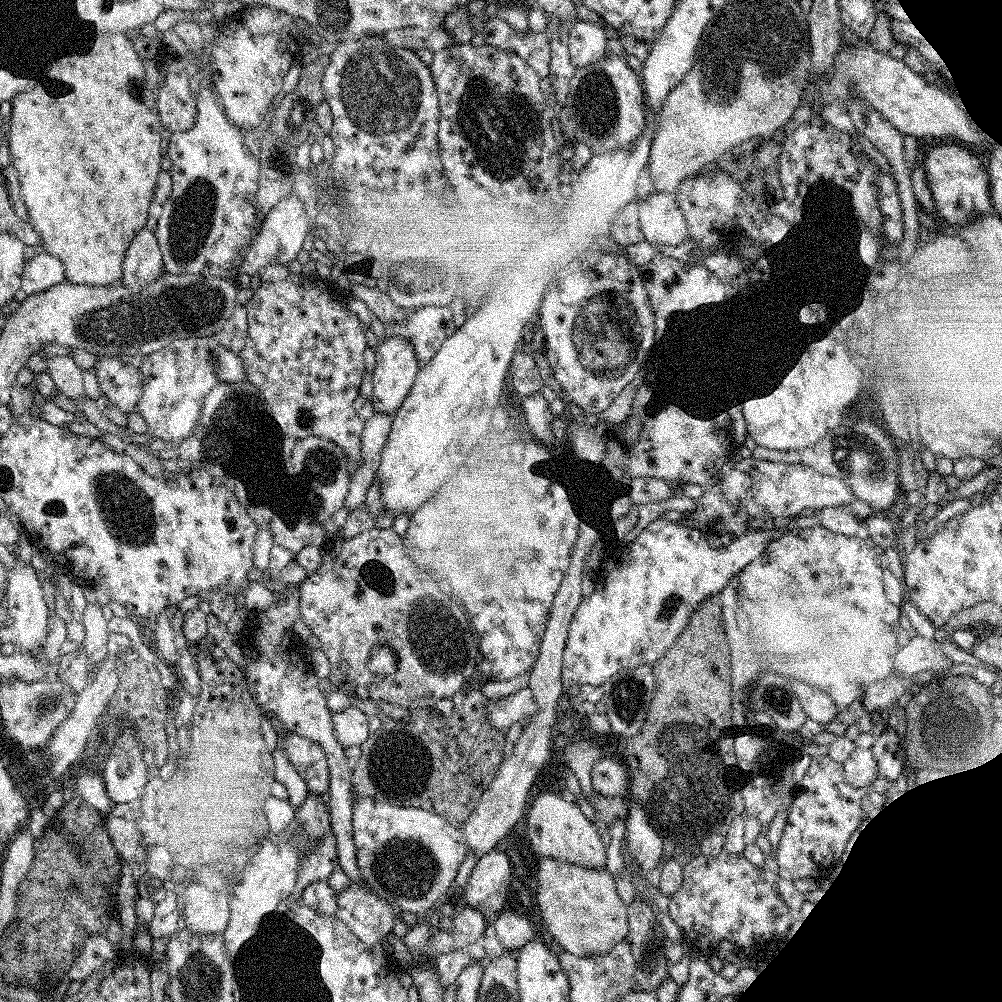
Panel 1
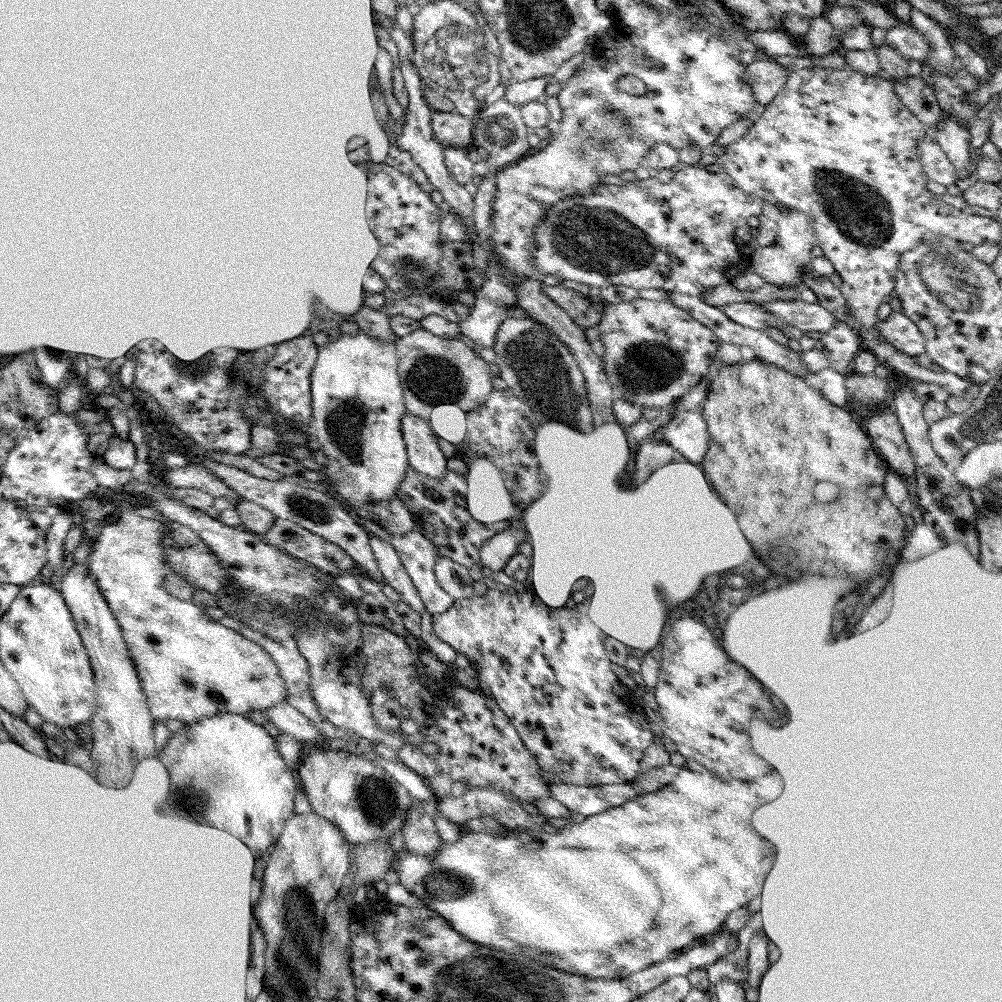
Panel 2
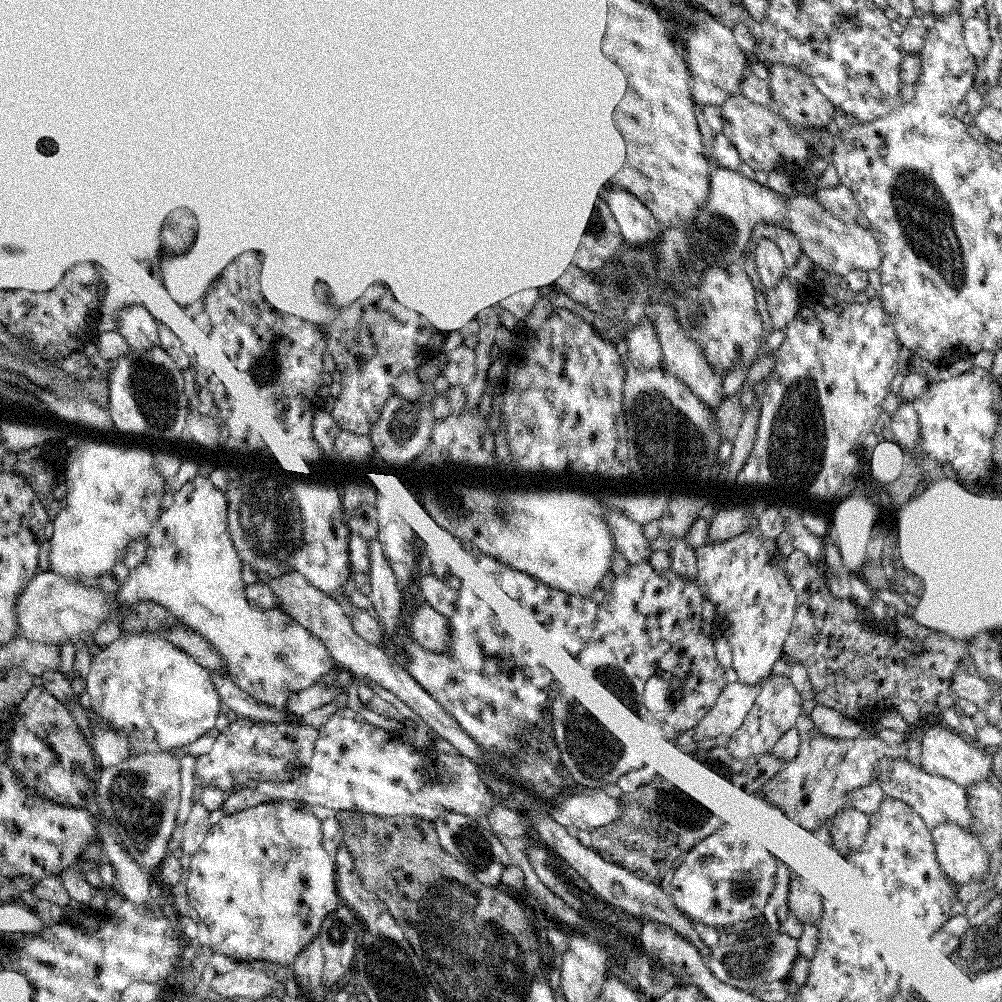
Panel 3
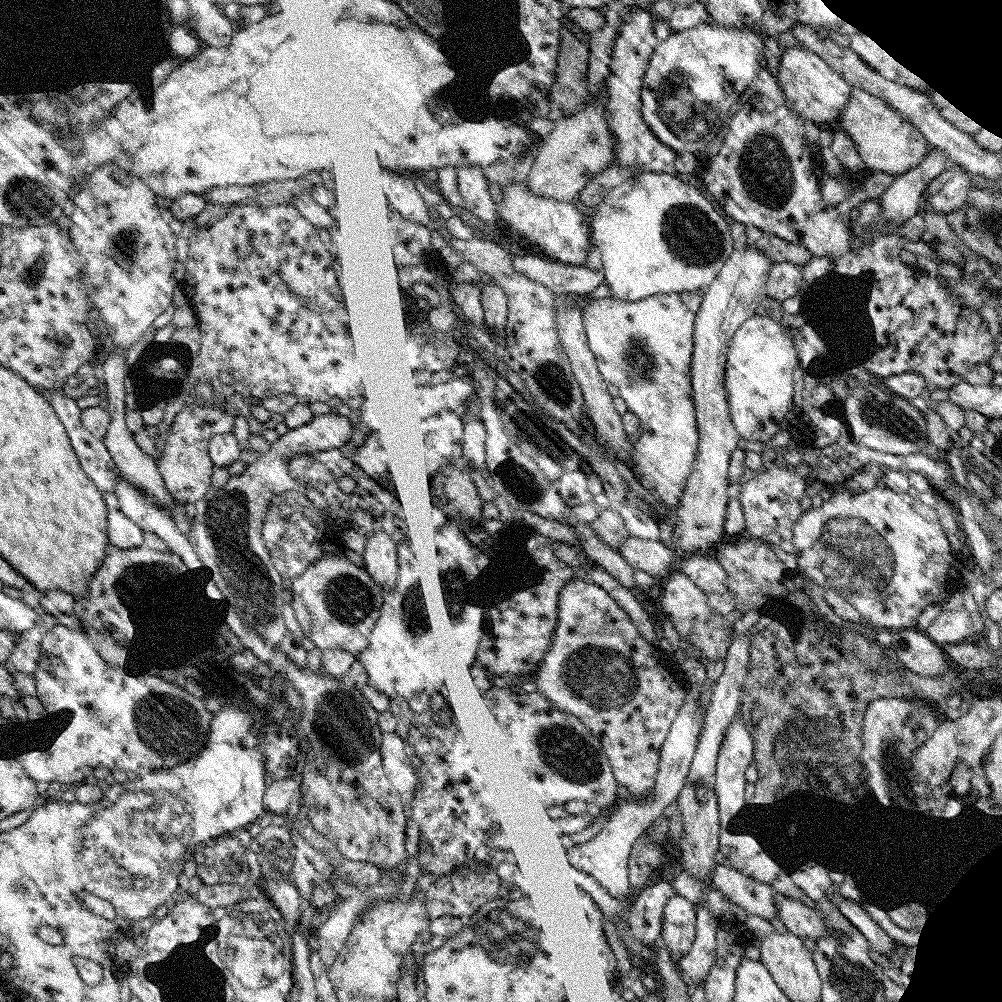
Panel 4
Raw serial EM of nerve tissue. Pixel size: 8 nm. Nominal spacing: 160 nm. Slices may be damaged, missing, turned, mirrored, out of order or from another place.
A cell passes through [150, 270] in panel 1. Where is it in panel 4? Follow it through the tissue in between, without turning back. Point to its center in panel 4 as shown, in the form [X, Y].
[124, 533]

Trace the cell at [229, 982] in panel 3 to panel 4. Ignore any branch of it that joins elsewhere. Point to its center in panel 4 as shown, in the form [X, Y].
[948, 628]

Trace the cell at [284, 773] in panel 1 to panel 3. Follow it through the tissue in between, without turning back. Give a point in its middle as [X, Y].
[814, 785]

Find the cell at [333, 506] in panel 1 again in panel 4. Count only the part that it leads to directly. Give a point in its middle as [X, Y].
[338, 601]

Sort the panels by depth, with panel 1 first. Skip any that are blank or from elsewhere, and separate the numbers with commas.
1, 3, 2, 4

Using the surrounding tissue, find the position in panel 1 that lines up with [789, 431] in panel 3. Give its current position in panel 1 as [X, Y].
[119, 498]

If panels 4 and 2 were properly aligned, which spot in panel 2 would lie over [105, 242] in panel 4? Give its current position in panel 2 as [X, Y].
[742, 721]

